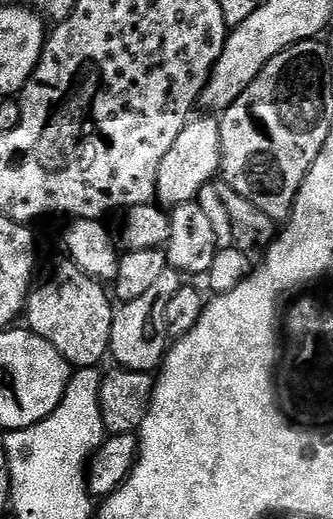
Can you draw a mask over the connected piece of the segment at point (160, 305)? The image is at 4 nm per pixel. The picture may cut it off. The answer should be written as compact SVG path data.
M166 269L159 277L159 281L154 281L151 289L147 289L147 293L135 297L130 303L121 303L114 310L109 355L117 362L114 364L118 368L150 373L156 372L160 368L167 354L163 309L167 301L171 299L171 293L175 293L181 286L183 286L182 276L176 270Z

